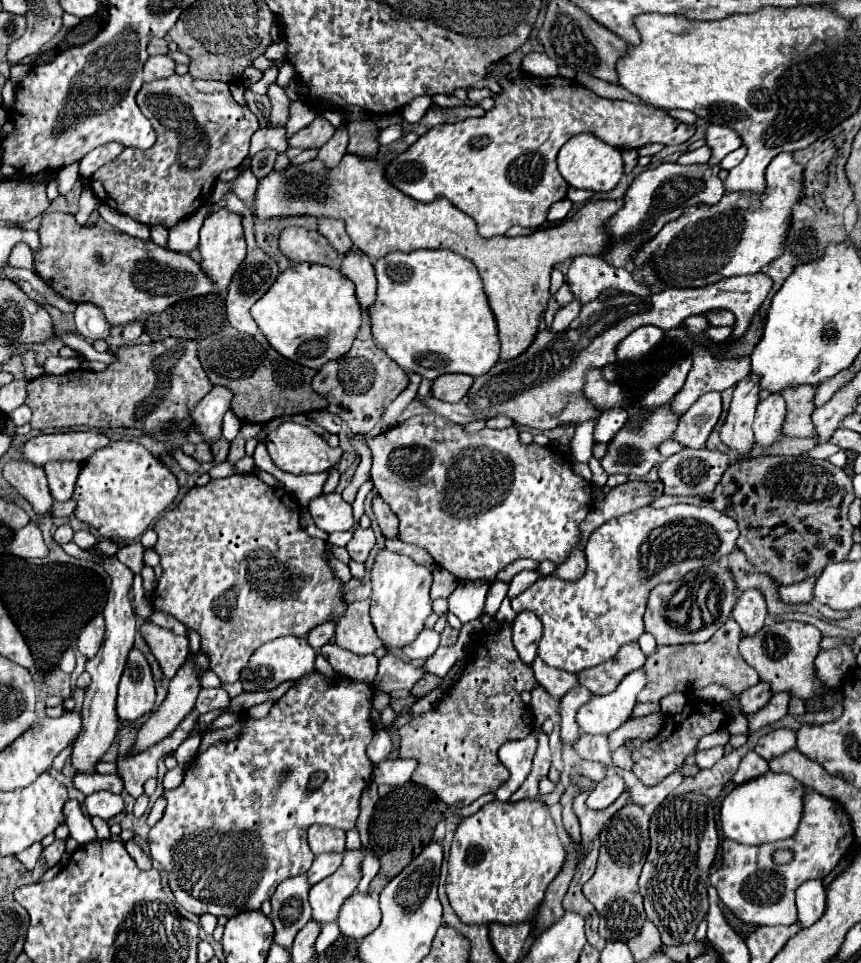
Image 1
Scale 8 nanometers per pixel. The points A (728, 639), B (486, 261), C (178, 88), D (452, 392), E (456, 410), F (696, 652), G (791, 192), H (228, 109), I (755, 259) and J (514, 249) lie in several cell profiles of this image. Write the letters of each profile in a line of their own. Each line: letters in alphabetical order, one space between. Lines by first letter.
A F
B J
C H
D
E
G I

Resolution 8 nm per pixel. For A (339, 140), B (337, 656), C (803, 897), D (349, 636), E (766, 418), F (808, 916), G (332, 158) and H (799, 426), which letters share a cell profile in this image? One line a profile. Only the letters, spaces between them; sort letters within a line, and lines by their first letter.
A G
B
C F
D
E
H

